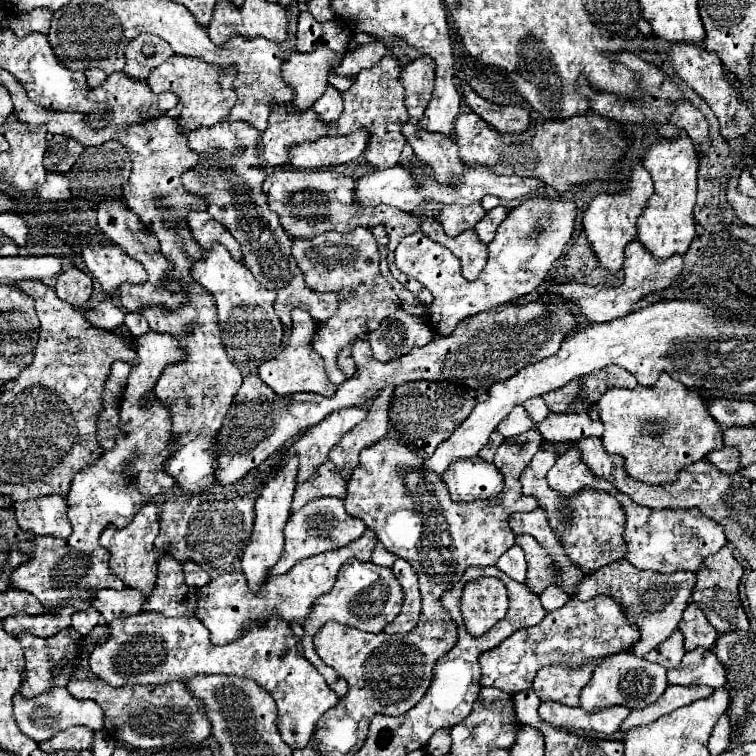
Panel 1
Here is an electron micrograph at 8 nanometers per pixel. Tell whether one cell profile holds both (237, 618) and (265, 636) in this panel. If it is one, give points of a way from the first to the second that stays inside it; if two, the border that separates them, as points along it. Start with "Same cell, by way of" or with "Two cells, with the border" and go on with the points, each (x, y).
Two cells, with the border (226, 644), (238, 640), (243, 634), (246, 634), (250, 627), (254, 625), (259, 625), (260, 627), (268, 625), (273, 619)

